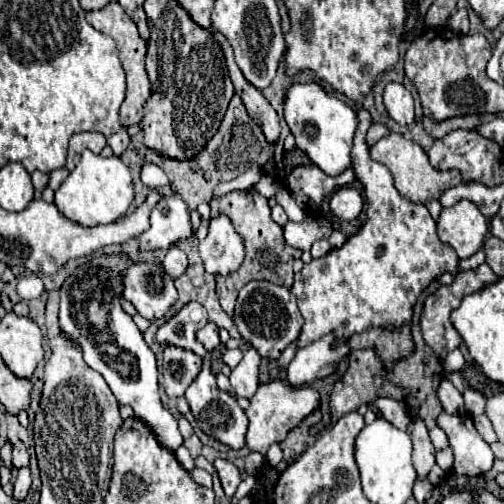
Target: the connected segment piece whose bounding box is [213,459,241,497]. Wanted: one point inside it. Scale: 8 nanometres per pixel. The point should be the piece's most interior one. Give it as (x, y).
(229, 474)

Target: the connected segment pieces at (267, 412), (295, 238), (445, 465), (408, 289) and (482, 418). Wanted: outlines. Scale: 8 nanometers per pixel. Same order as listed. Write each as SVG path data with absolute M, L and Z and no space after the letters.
M273 379L269 383L259 385L257 393L249 399L249 407L245 409L245 415L249 419L247 447L265 455L273 443L281 443L287 437L287 433L295 429L309 415L309 411L315 411L317 407L319 393L313 387L293 387L281 379Z
M305 219L303 223L293 223L289 221L285 227L283 227L283 233L285 233L285 241L301 251L311 251L311 245L313 241L317 239L323 239L323 237L329 237L329 233L333 231L331 223L321 219L321 221L315 221L315 219Z
M449 445L437 453L437 465L439 465L443 471L449 471L449 469L453 467L453 451L451 451Z
M359 107L359 127L357 127L355 143L351 149L351 159L353 159L355 175L363 183L365 195L369 201L367 221L353 237L347 239L347 243L341 249L333 249L325 257L305 263L305 267L295 275L295 283L291 291L295 293L299 311L305 319L303 331L299 335L299 347L305 347L321 339L331 331L335 331L337 337L347 339L353 333L367 331L369 327L381 327L381 325L399 327L403 321L411 321L411 309L417 297L433 279L437 279L441 273L457 273L455 269L457 269L459 257L449 245L439 241L437 223L433 221L425 205L411 203L407 197L403 197L393 187L393 177L389 169L369 159L369 147L365 145L365 133L369 127L371 127L371 115Z
M479 415L479 417L475 417L473 421L475 421L475 429L477 429L477 433L479 433L489 445L497 441L497 435L493 433L493 425L491 425L491 421L487 419L487 415Z

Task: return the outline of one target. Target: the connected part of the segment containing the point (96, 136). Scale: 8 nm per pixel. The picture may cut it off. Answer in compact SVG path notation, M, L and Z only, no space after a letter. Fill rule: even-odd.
M83 131L71 137L69 141L69 155L67 155L67 169L71 171L77 163L79 157L83 153L83 149L91 149L93 153L101 153L103 147L107 145L107 137L103 133L95 133L95 131Z

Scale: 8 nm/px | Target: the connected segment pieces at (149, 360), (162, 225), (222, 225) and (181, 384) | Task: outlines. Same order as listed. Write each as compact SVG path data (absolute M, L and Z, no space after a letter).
M105 255L79 265L61 287L61 311L59 327L65 335L73 337L81 349L85 363L97 371L113 391L119 405L129 405L135 417L145 421L153 429L157 441L169 451L177 451L183 445L183 437L177 427L177 419L163 407L157 387L157 363L153 351L143 341L141 331L133 323L131 315L121 309L121 273L131 265L129 257Z
M173 191L155 205L151 213L151 227L139 235L139 241L141 249L161 249L189 239L191 235L193 229L187 203L177 191Z
M219 215L211 219L209 235L199 243L199 253L205 263L205 271L211 275L229 277L245 259L244 245L229 217Z
M165 347L163 353L163 387L169 397L181 397L201 369L201 357L181 347Z

